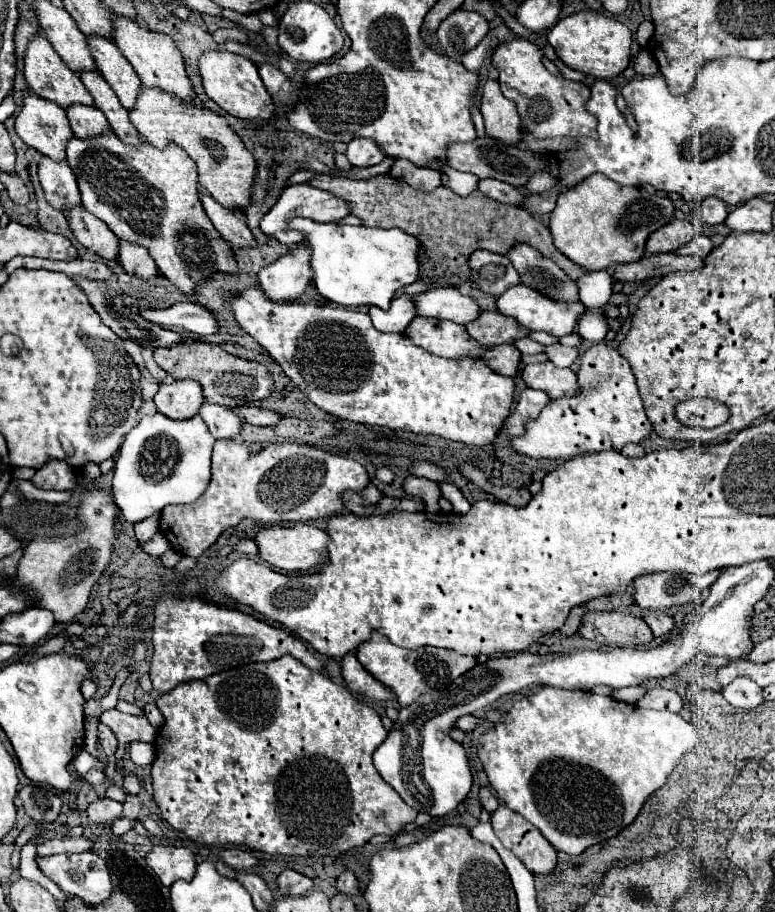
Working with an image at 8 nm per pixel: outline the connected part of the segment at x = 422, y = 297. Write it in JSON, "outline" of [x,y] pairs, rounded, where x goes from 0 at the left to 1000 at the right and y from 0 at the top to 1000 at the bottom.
{"outline":[[[554,317],[533,326],[538,348],[577,350],[592,356],[610,352],[618,345],[618,334],[590,317]]]}

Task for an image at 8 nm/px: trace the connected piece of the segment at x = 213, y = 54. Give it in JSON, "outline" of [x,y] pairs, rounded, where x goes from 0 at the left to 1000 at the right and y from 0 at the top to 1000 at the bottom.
{"outline":[[[265,56],[257,63],[257,80],[265,102],[295,126],[321,133],[339,133],[339,135],[345,135],[345,130],[352,126],[355,117],[350,104],[345,102],[329,71],[321,65],[295,56]]]}

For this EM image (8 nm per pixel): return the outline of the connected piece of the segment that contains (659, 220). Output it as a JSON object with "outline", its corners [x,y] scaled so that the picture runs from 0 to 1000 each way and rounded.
{"outline":[[[763,192],[742,207],[734,207],[734,212],[724,212],[719,218],[719,227],[711,234],[708,253],[714,258],[716,271],[737,284],[742,291],[757,295],[757,297],[775,297],[788,291],[799,288],[814,288],[825,286],[832,277],[832,264],[835,260],[863,245],[868,240],[868,223],[861,216],[850,216],[845,212],[837,212],[830,205],[809,205],[801,201],[794,201],[783,196],[781,192]]]}

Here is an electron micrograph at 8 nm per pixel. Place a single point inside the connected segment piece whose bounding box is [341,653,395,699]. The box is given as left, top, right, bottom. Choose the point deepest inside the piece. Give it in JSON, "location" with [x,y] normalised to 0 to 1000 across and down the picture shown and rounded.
{"location":[461,745]}

